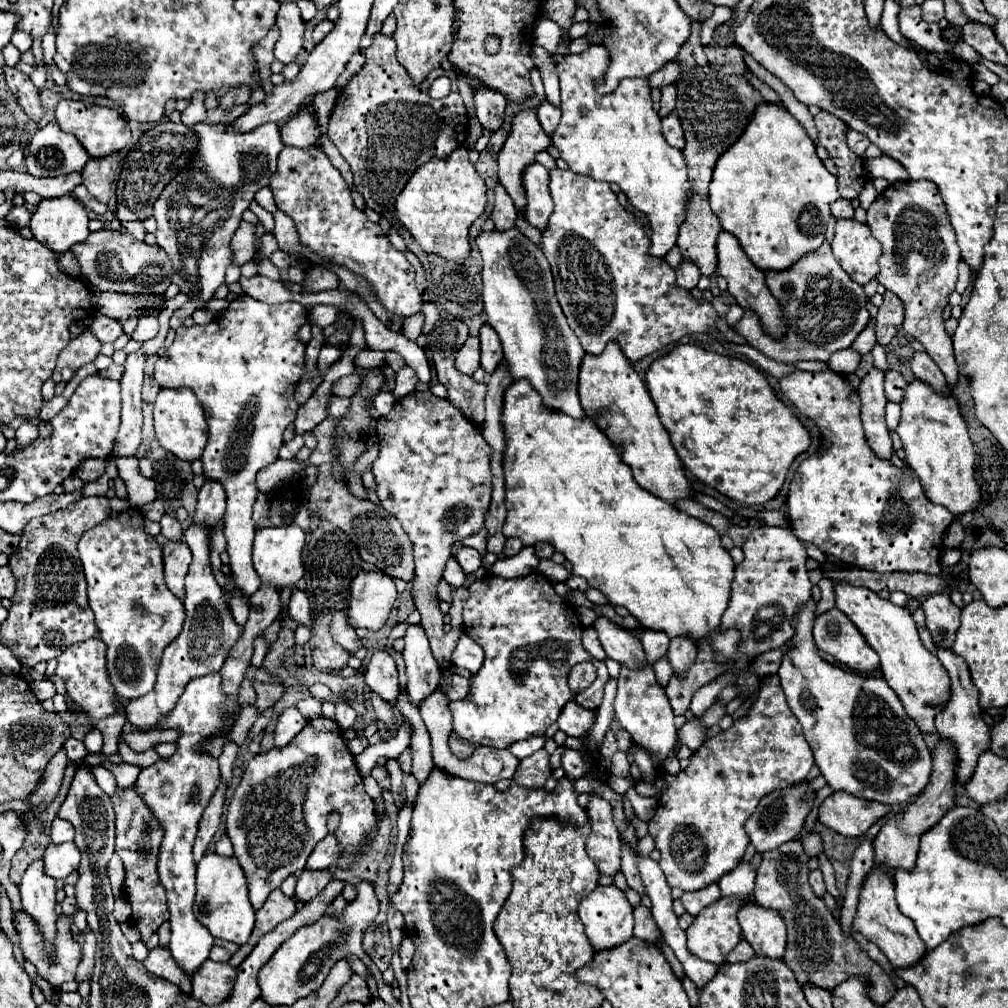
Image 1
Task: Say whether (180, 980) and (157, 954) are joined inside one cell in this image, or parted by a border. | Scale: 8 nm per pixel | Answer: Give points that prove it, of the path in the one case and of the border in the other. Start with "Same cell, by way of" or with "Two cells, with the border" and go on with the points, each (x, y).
Same cell, by way of (170, 971)

